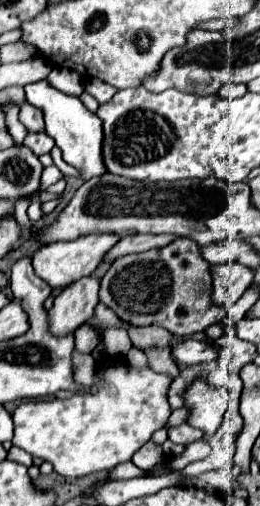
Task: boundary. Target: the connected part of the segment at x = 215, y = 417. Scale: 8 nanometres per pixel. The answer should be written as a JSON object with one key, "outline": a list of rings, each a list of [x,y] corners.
{"outline":[[[205,377],[195,379],[191,387],[185,391],[185,405],[191,409],[189,425],[205,431],[207,435],[213,435],[223,421],[223,415],[227,411],[227,401],[229,393],[225,387],[211,389],[205,383]]]}

